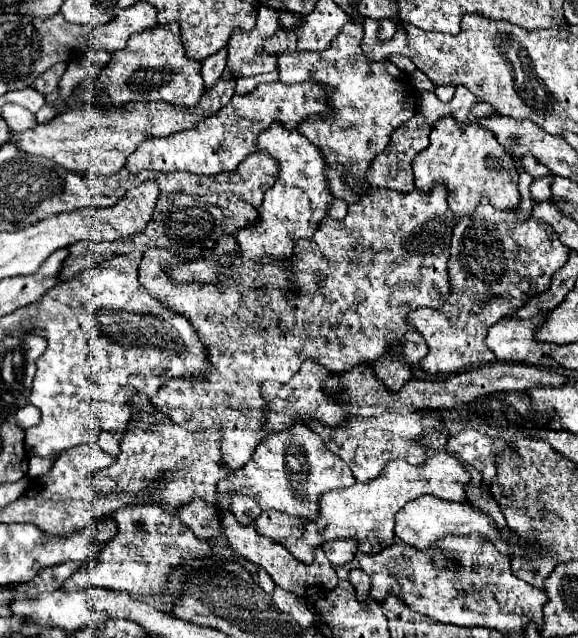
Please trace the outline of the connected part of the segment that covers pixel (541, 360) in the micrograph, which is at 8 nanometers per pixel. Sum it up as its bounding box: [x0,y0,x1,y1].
[486,315,556,367]

